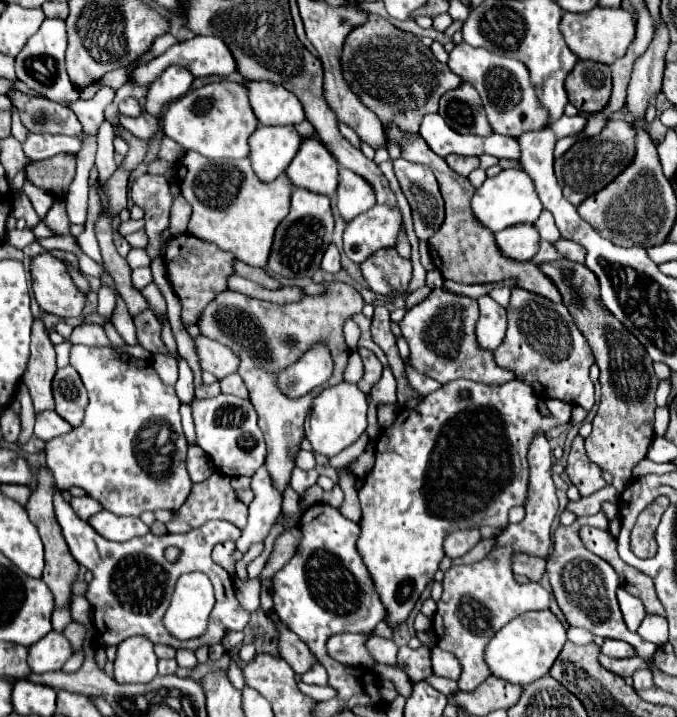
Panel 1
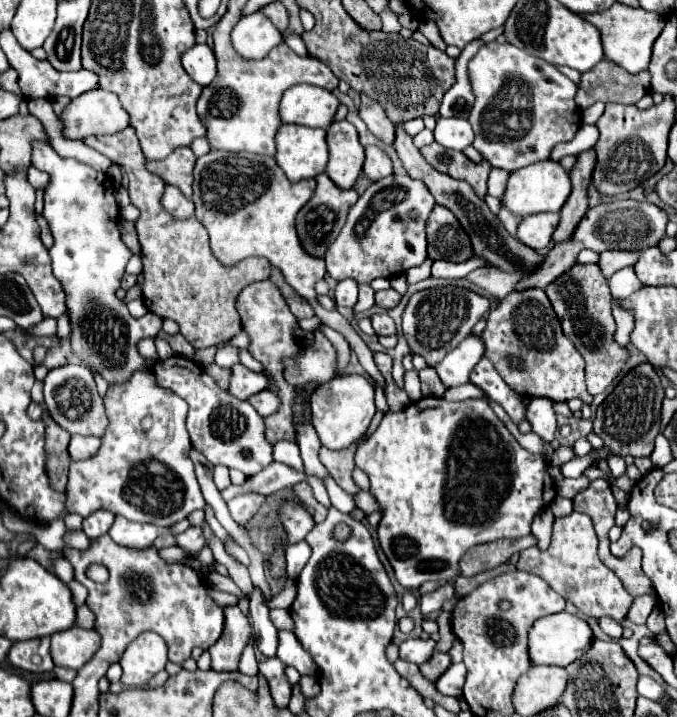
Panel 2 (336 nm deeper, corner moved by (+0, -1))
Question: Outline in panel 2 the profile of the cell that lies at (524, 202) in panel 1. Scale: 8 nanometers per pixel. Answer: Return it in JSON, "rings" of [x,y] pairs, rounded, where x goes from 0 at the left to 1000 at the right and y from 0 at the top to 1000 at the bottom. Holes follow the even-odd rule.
{"rings":[[[805,222],[787,230],[778,230],[773,236],[764,236],[761,241],[752,244],[746,269],[740,275],[740,289],[752,291],[758,300],[764,303],[778,303],[778,300],[790,300],[790,297],[823,297],[832,283],[838,280],[843,269],[843,252],[840,252],[840,241],[820,225]]]}

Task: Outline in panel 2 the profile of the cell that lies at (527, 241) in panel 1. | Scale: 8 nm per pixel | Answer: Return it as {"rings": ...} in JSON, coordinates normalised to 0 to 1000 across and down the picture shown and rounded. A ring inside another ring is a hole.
{"rings":[[[796,297],[775,303],[767,311],[764,333],[784,347],[802,347],[811,342],[823,311],[826,311],[826,297]]]}

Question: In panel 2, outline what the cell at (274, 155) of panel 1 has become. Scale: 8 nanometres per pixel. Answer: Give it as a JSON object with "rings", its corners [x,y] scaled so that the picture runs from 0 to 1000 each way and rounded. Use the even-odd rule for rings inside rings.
{"rings":[[[415,174],[406,188],[406,225],[427,252],[468,247],[483,230],[483,199],[477,180],[448,174]]]}

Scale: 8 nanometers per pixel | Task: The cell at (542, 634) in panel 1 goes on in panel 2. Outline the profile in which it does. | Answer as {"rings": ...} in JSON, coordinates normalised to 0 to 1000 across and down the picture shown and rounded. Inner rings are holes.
{"rings":[[[835,852],[799,861],[790,866],[790,872],[781,877],[781,922],[784,927],[817,927],[817,930],[835,930],[843,922],[855,919],[873,900],[876,883],[870,872]]]}

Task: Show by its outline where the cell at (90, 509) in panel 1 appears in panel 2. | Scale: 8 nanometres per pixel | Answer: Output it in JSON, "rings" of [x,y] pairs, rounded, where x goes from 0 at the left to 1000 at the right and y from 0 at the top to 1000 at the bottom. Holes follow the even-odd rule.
{"rings":[[[146,710],[146,713],[134,715],[134,721],[126,721],[123,724],[123,741],[134,752],[149,749],[149,746],[155,746],[161,741],[167,724],[170,724],[167,715],[158,715],[155,710]]]}

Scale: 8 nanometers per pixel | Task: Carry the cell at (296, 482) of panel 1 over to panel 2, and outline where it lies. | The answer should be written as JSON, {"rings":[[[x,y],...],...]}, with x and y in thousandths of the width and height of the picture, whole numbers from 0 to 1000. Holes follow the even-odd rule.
{"rings":[[[412,615],[406,623],[403,623],[403,640],[436,654],[436,657],[448,657],[448,643],[445,643],[445,635],[442,635],[442,623],[430,615]]]}

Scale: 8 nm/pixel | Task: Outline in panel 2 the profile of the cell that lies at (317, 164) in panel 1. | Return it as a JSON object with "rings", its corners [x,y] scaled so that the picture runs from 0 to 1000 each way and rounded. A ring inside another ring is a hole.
{"rings":[[[498,169],[483,180],[486,225],[480,241],[501,264],[518,264],[536,233],[536,205],[527,194],[527,183],[516,169]]]}

